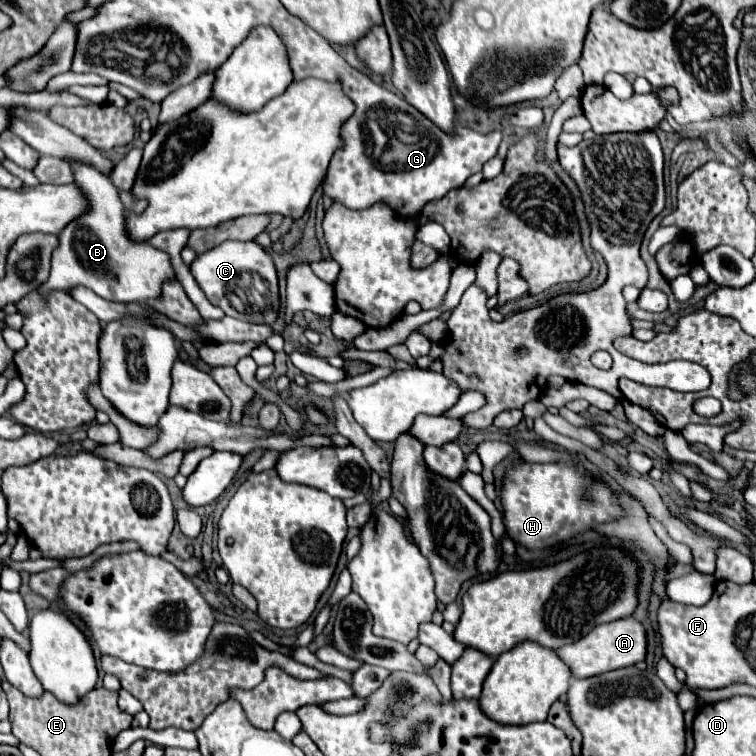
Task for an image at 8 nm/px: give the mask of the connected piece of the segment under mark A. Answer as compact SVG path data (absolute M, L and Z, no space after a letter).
M634 618L614 620L602 626L596 626L594 632L588 632L582 640L568 644L566 648L558 648L556 654L570 668L574 678L590 678L610 670L618 670L624 666L634 666L642 662L646 656L646 632L644 626Z

